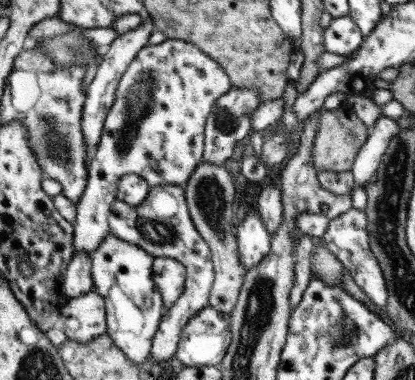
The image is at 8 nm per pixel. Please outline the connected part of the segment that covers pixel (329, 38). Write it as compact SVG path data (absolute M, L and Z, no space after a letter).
M349 16L333 18L324 29L324 46L332 54L351 54L362 45L363 40L364 35L359 26Z

